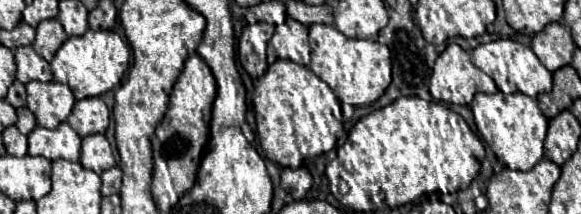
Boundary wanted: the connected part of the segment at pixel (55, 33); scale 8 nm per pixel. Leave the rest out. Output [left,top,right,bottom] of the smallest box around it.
[33,18,67,62]

